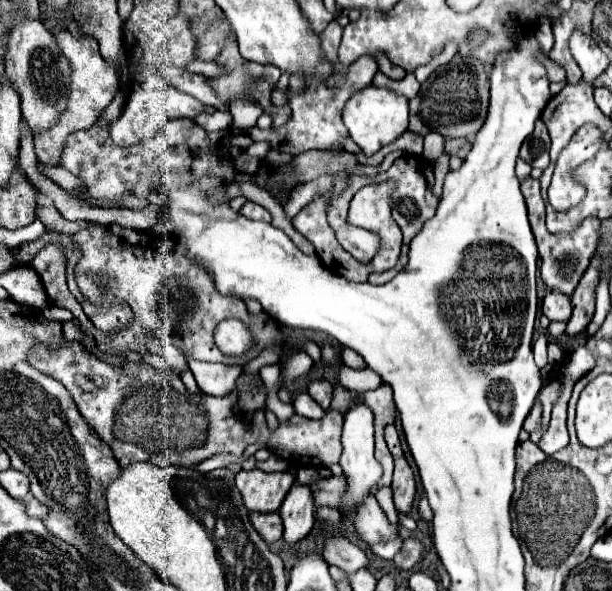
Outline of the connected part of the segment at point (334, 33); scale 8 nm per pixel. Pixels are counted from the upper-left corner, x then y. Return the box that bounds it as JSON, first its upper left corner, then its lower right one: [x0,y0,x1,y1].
[320,20,342,70]

